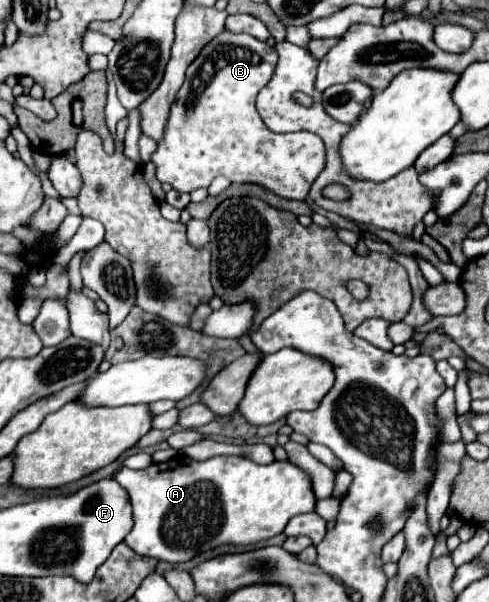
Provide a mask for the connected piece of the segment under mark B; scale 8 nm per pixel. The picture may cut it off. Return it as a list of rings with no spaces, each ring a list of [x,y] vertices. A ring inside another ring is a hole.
[[[227,29],[213,37],[197,59],[187,69],[187,79],[177,93],[175,103],[171,105],[171,117],[165,129],[165,137],[153,153],[153,163],[157,167],[157,179],[161,183],[171,183],[175,191],[191,193],[199,187],[209,187],[217,175],[227,177],[231,183],[257,183],[279,197],[303,201],[325,167],[325,145],[323,141],[309,135],[277,135],[269,131],[255,109],[255,97],[265,87],[275,71],[277,51],[263,41],[257,41],[247,33],[229,33]]]

